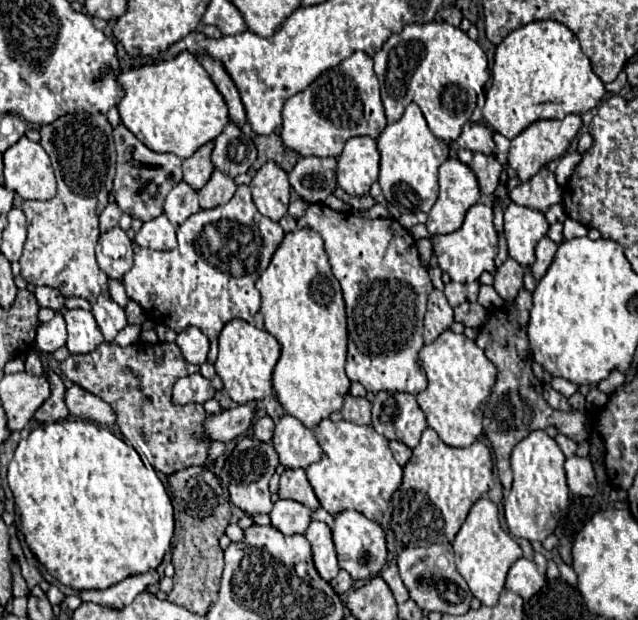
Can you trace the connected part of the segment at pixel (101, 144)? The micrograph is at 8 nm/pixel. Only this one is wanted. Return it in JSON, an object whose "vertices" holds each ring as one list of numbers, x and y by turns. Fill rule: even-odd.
{"vertices":[[70,112,70,114,64,114,60,118,56,118,52,124,46,124,40,128,40,144,42,148,46,150,46,154,50,156,52,160,52,168,56,172,56,180,58,180,58,194,52,198,52,200,46,200,46,202,32,202,28,204,28,200,22,204,22,210,26,214,26,220,28,220,28,240,24,244,24,254,20,258,20,266,22,266,22,278,28,282,28,284,34,284,34,286,50,286,50,288,56,288,60,290,66,298,68,296,80,296,80,298,86,298,90,300,90,296,94,296,94,292,106,292,106,280,108,276,98,268,98,262,96,262,96,256,94,256,94,248,98,244,98,236,100,236,100,228,98,228,98,214,100,210,108,204,108,194,112,190,112,180,114,180,114,174,116,174,116,148,114,148,114,140,112,140,112,124,108,122,108,118,100,112,96,114,88,114,88,112]]}

